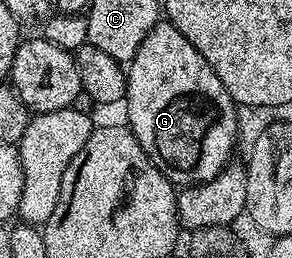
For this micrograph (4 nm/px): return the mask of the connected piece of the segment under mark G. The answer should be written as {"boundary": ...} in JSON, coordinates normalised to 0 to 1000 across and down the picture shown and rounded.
{"boundary":[[[541,85],[524,105],[517,132],[490,147],[476,194],[462,194],[462,225],[438,236],[435,349],[421,419],[442,430],[435,488],[462,519],[476,566],[503,597],[517,632],[548,659],[599,721],[644,721],[654,713],[692,713],[723,690],[736,690],[801,616],[798,570],[812,558],[812,434],[815,407],[798,399],[791,364],[750,318],[736,271],[613,132],[596,93]]]}

